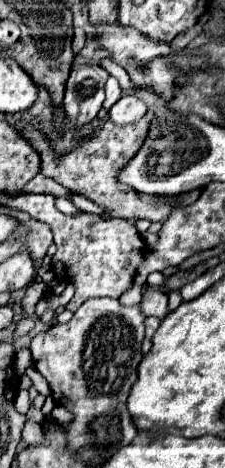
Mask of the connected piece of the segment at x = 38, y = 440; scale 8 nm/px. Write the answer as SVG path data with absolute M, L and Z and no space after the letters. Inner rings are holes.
M27 421L27 423L25 423L25 429L23 429L23 441L25 441L25 443L41 445L41 443L43 443L43 427L41 427L41 423L31 423L31 421Z

